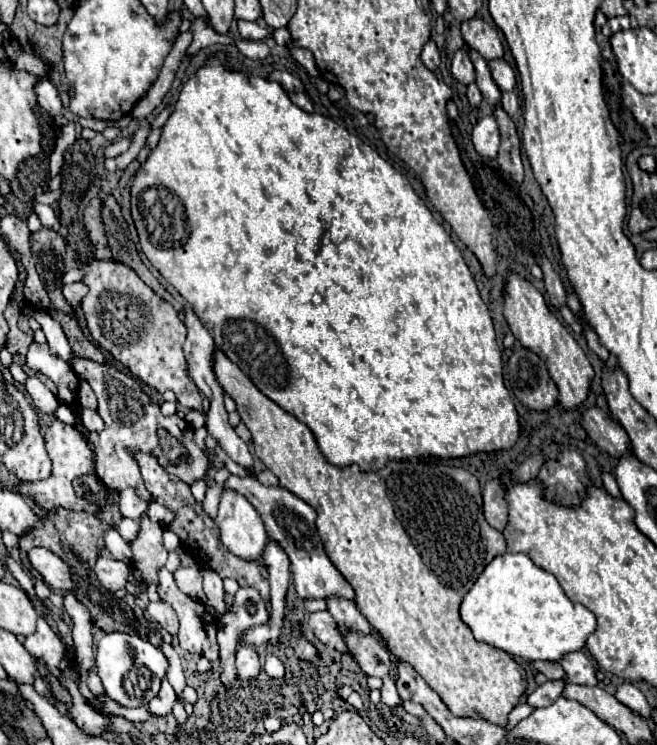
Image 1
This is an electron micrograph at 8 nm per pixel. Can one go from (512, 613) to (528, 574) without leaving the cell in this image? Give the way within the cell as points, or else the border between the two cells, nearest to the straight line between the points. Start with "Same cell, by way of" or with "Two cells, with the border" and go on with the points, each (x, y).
Same cell, by way of (520, 594)

